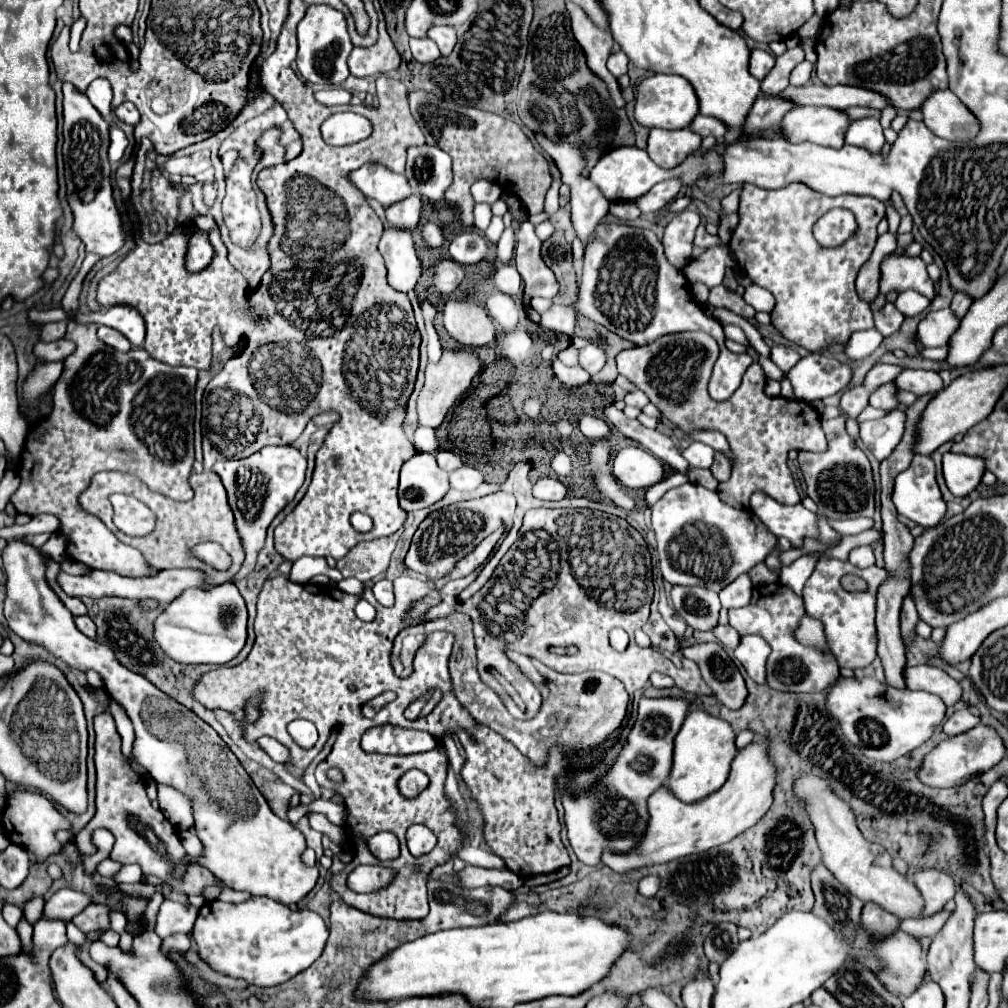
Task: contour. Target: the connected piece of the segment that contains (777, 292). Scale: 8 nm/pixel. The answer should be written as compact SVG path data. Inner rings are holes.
M791 183L775 191L743 185L739 215L741 221L729 247L751 281L773 293L777 301L771 313L773 325L785 339L817 353L827 345L847 343L855 331L873 327L871 307L859 299L855 279L875 247L877 225L885 217L885 205L881 201L855 195L827 197L803 183ZM833 207L849 209L857 219L857 231L843 245L827 249L815 241L811 229Z

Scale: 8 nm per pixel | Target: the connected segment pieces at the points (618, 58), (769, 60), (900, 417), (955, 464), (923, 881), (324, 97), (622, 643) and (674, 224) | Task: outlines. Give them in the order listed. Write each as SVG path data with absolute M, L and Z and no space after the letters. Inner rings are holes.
M623 51L613 53L613 55L609 57L609 61L607 61L607 67L611 69L611 73L613 73L615 77L625 75L625 73L627 73L627 65L629 65L629 59L627 59L627 55L625 55Z
M753 49L751 53L751 65L749 65L749 71L761 81L775 65L775 57L767 51L761 51L761 49Z
M893 409L883 419L863 421L861 423L861 441L875 455L877 461L883 461L893 453L897 443L903 437L905 429L905 413L901 409Z
M951 451L943 455L943 477L955 497L969 495L979 485L983 471L985 465L981 457L955 455Z
M923 869L923 871L917 871L913 875L913 881L923 893L923 899L925 899L925 905L927 905L927 913L937 913L957 893L955 879L949 873L945 873L945 871Z
M329 89L329 91L317 91L317 101L323 105L347 105L351 101L351 93L345 89Z
M620 628L613 629L609 635L610 644L619 652L623 652L629 643L628 634Z
M685 209L665 227L663 247L665 247L665 255L671 261L671 265L683 269L683 265L691 261L693 235L695 235L699 221L701 221L699 213Z

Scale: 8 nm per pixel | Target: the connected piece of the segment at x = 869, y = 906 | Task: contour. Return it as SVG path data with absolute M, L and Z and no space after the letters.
M865 903L861 913L861 923L867 931L873 931L875 935L893 933L899 927L899 919L893 913L881 909L877 903Z

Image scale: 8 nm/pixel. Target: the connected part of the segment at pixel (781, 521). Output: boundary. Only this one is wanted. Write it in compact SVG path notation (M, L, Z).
M755 491L751 495L751 511L775 537L785 537L793 549L801 549L803 539L819 541L817 515L805 509L801 503L783 505L771 499L767 493Z

